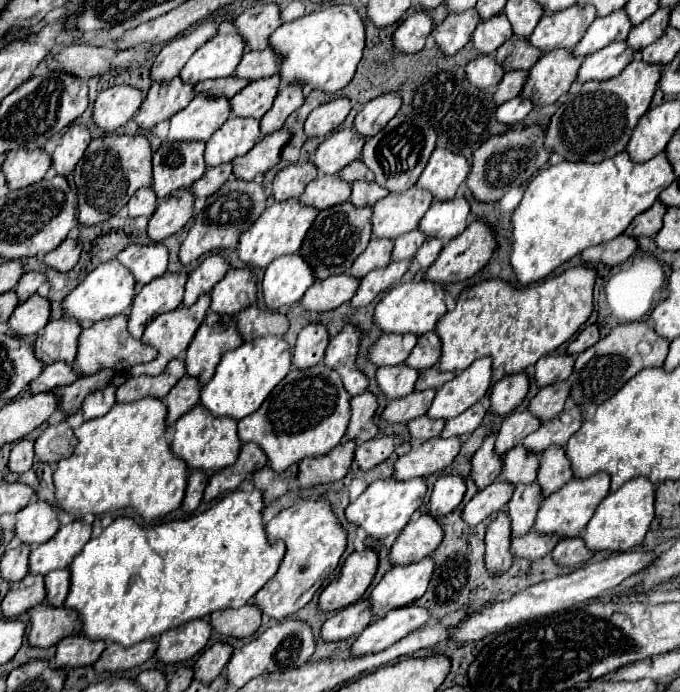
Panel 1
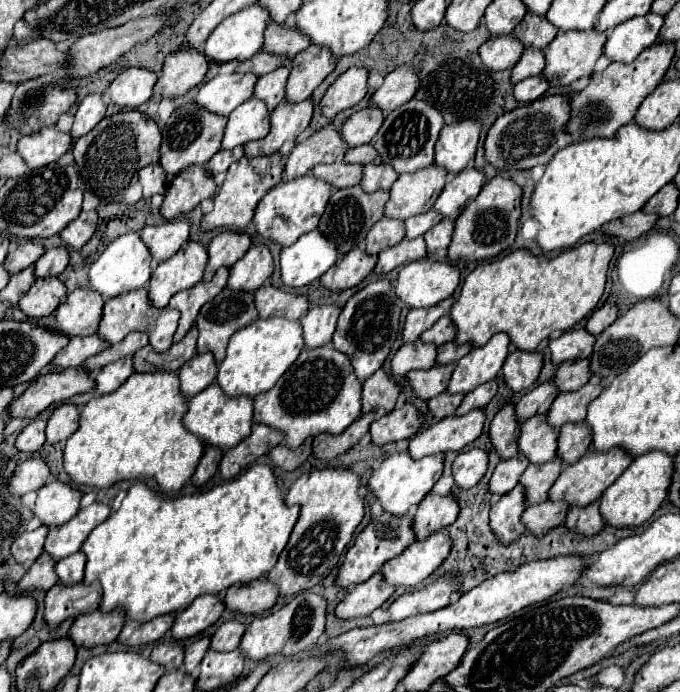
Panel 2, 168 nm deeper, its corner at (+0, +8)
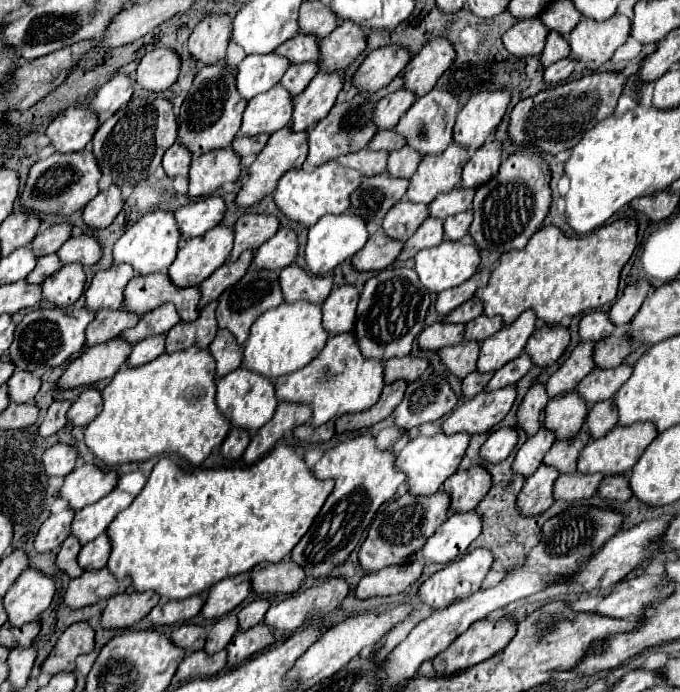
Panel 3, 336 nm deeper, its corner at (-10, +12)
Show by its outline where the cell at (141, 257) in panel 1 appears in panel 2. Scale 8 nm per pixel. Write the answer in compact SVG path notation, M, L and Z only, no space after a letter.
M180 216L174 220L166 220L164 224L158 224L158 226L146 226L140 232L140 236L144 236L144 242L148 244L154 256L154 264L158 264L174 256L188 240L190 220L186 216Z

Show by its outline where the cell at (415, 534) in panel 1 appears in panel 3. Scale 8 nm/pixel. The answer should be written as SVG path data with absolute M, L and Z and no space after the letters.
M468 468L452 474L444 484L442 492L450 494L450 512L476 510L482 496L490 490L490 474L484 468Z

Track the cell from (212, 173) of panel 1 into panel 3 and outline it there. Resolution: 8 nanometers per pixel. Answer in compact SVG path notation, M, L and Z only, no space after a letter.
M258 134L258 136L252 136L252 138L248 138L248 136L236 136L234 142L232 142L232 150L240 158L246 158L250 154L258 154L264 148L266 140L268 140L268 134Z

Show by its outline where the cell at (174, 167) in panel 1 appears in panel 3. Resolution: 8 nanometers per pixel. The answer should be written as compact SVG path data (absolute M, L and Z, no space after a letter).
M220 60L218 64L204 66L198 70L192 90L186 96L180 114L176 118L178 122L178 142L190 150L192 156L202 156L212 150L228 148L234 140L234 136L240 130L242 112L246 108L246 100L240 98L236 86L234 86L234 74L236 66L230 66L226 60Z

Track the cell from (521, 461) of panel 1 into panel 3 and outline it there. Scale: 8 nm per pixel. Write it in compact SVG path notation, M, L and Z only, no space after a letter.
M576 392L556 396L546 406L544 428L556 434L556 440L576 436L588 414L588 404Z

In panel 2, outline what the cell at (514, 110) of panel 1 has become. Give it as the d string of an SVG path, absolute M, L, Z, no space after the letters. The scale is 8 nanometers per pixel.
M544 74L526 78L514 86L514 98L520 102L534 102L550 88L550 82L544 78Z

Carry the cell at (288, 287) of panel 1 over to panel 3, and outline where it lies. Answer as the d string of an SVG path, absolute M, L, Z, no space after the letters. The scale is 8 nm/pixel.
M354 214L324 216L308 232L306 250L304 250L304 260L306 260L308 272L312 276L324 276L328 272L332 272L338 264L352 258L366 244L366 240L368 240L368 230L366 230L366 222L360 216L354 216Z

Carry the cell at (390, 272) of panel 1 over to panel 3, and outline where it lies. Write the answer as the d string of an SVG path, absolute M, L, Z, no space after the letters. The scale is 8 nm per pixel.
M426 218L426 222L416 230L416 234L404 242L404 248L402 248L400 256L398 256L398 260L406 262L406 260L414 258L420 250L434 248L434 246L442 244L442 240L444 240L442 220L438 220L438 218Z

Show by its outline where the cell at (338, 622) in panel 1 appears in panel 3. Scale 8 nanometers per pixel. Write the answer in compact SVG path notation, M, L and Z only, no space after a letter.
M414 560L406 566L388 566L378 572L368 572L360 580L354 594L358 600L402 594L402 592L406 592L406 588L410 588L420 578L422 568L424 568L424 564Z

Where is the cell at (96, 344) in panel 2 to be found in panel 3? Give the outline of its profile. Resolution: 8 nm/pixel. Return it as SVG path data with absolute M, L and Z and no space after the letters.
M122 308L116 312L100 310L86 328L86 346L98 346L108 342L110 338L118 338L122 330L134 328L138 320L140 318L136 314L128 314Z

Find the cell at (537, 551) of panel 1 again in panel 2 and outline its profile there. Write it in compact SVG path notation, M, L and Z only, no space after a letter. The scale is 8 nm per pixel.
M544 500L538 504L532 504L526 508L522 520L526 524L526 528L536 534L542 536L542 532L562 524L566 520L566 512L568 512L568 502L566 500Z

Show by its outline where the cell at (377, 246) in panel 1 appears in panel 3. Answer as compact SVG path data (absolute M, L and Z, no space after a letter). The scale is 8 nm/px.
M400 200L398 204L394 204L388 210L388 214L382 222L382 228L384 228L386 236L390 236L392 240L406 242L426 218L428 218L426 204L414 204L408 200Z

